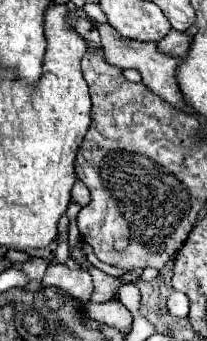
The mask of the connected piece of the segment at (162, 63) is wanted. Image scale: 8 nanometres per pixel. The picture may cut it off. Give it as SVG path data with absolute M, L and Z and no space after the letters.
M93 22L93 24L99 30L101 44L103 44L103 52L105 52L105 60L109 64L113 64L113 66L117 66L121 70L135 68L143 76L143 84L149 86L149 90L153 90L159 98L163 98L165 102L171 102L177 108L183 108L185 112L191 112L189 106L183 102L181 90L177 86L177 80L175 80L175 70L179 66L179 58L161 54L153 42L137 42L137 40L131 40L131 38L123 38L121 34L117 34L113 30L111 24L101 24L101 22Z

